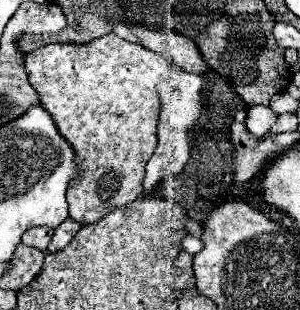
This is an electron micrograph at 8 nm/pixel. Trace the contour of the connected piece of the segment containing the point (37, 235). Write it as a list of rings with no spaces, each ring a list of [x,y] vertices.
[[[37,227],[37,229],[29,229],[25,235],[23,235],[23,243],[25,245],[31,245],[39,251],[47,251],[47,245],[51,241],[51,235],[53,235],[53,229],[49,227]]]

